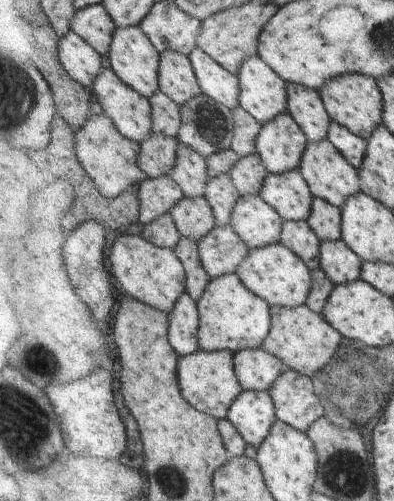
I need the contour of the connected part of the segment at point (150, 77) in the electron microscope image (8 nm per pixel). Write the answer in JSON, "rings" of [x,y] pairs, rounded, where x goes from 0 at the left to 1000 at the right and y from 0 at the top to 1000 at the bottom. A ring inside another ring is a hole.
{"rings":[[[358,52],[299,56],[289,70],[279,114],[284,136],[307,152],[307,158],[315,158],[317,166],[358,184],[368,194],[383,198],[401,182],[411,180],[406,172],[411,108]]]}

